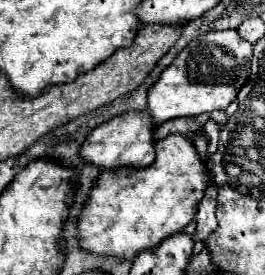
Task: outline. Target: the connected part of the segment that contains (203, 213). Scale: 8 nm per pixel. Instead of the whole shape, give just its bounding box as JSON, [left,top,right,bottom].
[192,186,218,242]

